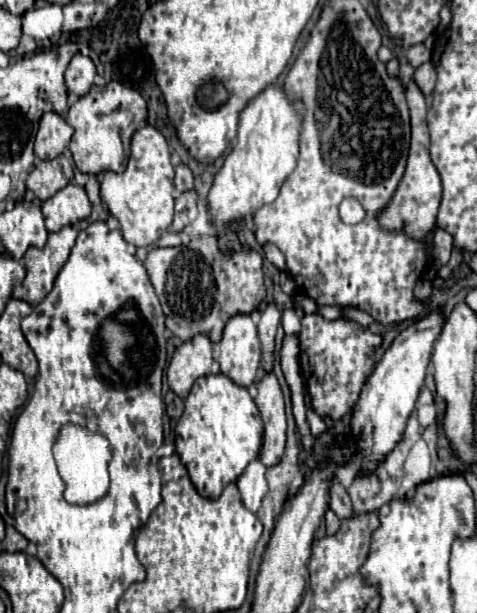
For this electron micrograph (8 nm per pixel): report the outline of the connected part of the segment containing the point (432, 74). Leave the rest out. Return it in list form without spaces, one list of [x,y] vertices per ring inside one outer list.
[[[426,62],[420,68],[416,68],[414,82],[418,84],[418,88],[422,90],[424,96],[430,96],[432,94],[434,84],[436,84],[436,68],[432,66],[432,62]]]

